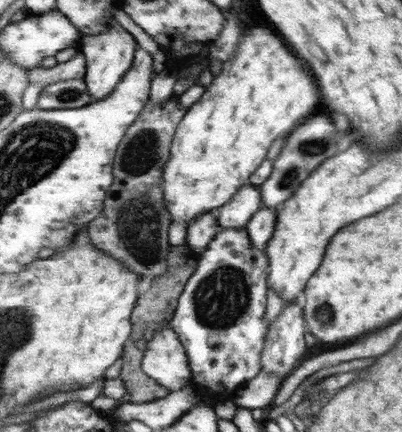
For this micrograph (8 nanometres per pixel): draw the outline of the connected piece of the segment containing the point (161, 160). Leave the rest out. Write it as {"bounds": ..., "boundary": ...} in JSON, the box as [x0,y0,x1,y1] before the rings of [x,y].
{"bounds":[86,96,187,282],"boundary":[[[172,96],[162,107],[140,115],[130,130],[120,143],[119,152],[115,158],[115,182],[112,183],[111,190],[105,200],[105,207],[102,214],[94,220],[94,224],[89,224],[86,232],[91,236],[92,242],[120,258],[120,260],[132,271],[141,276],[141,282],[146,280],[156,280],[168,270],[168,255],[171,254],[171,242],[169,241],[169,228],[172,216],[166,208],[164,192],[162,192],[162,182],[164,180],[164,167],[171,157],[171,146],[175,140],[175,134],[180,121],[186,116],[187,109],[180,104],[181,96]]]}

